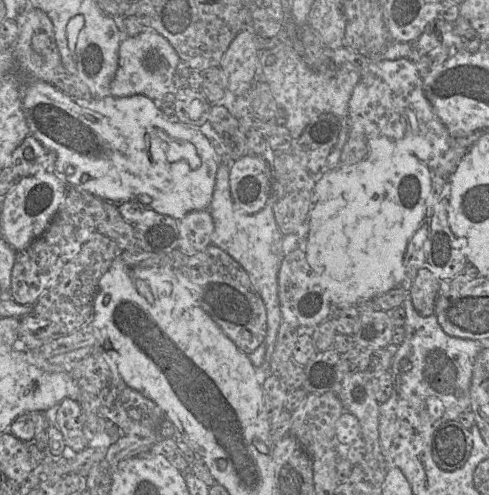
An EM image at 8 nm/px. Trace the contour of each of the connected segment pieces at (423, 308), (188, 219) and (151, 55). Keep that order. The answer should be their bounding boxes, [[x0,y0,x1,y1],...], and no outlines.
[[408,268,439,316],[178,209,213,255],[110,29,180,100]]

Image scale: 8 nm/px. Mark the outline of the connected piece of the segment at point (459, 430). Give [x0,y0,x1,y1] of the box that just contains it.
[431,420,473,471]

